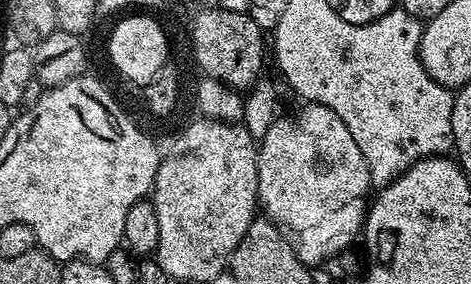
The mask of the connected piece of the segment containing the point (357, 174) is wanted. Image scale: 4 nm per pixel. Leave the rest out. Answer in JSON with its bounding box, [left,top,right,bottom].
[258,103,372,261]

